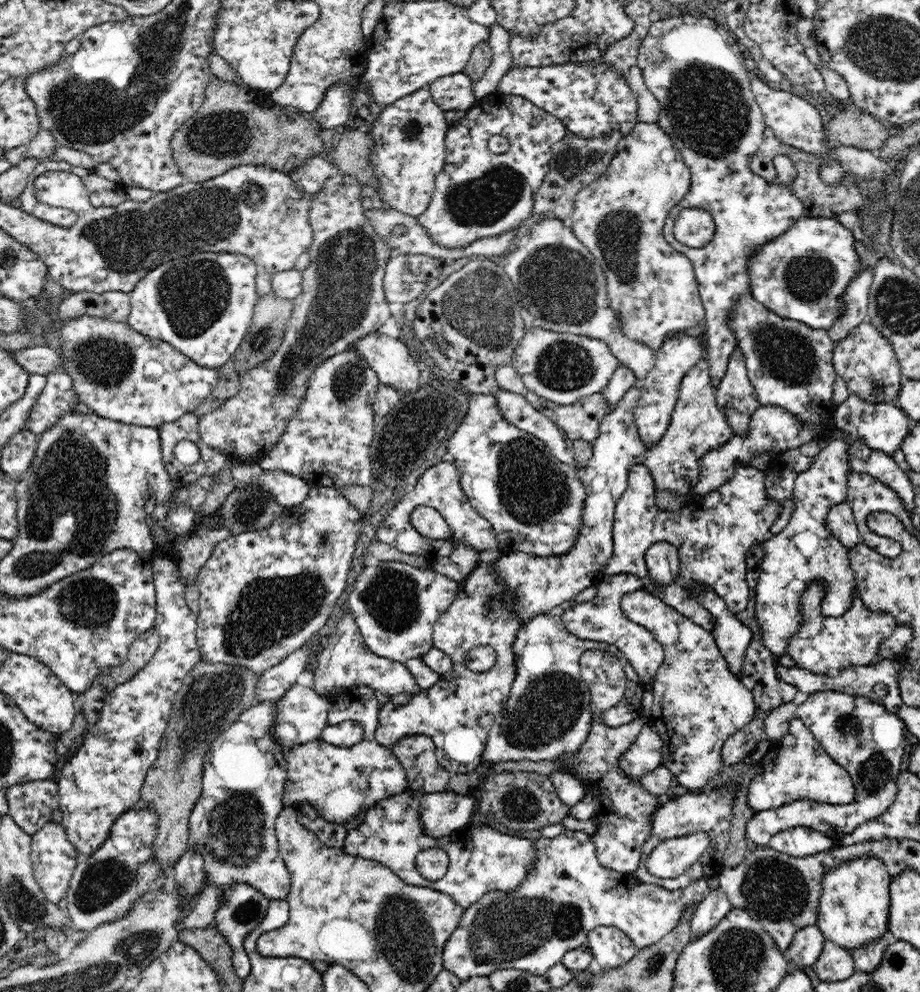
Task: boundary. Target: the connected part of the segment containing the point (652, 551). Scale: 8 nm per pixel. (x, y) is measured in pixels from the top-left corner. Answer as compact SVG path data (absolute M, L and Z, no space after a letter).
M655 542L645 552L648 577L656 585L668 586L676 583L679 574L679 552L670 542Z

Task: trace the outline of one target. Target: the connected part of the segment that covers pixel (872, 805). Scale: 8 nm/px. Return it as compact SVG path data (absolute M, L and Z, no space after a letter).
M824 691L808 695L802 704L787 702L772 710L764 719L763 732L768 740L780 740L788 734L791 719L799 718L820 742L822 748L837 762L854 781L856 800L852 804L834 805L828 802L816 802L810 799L798 800L785 806L755 813L746 826L746 838L757 845L768 845L771 838L788 828L804 826L824 833L833 842L844 835L852 834L855 828L879 818L897 796L896 782L902 772L902 754L888 752L888 758L870 758L886 756L876 746L874 724L880 714L886 714L883 704L865 696L852 696L844 692Z

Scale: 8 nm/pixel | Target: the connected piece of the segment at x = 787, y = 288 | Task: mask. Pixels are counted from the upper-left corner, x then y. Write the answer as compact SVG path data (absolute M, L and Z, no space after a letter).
M799 218L788 232L766 242L748 258L752 297L782 318L830 330L844 314L841 294L862 270L854 247L857 238L858 229L846 229L837 219Z

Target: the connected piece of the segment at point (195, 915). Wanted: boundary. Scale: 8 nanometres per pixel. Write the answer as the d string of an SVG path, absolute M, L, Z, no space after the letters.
M208 885L200 893L200 898L195 910L179 925L179 928L190 929L190 928L206 928L214 924L214 916L218 912L219 904L223 895L220 886Z

